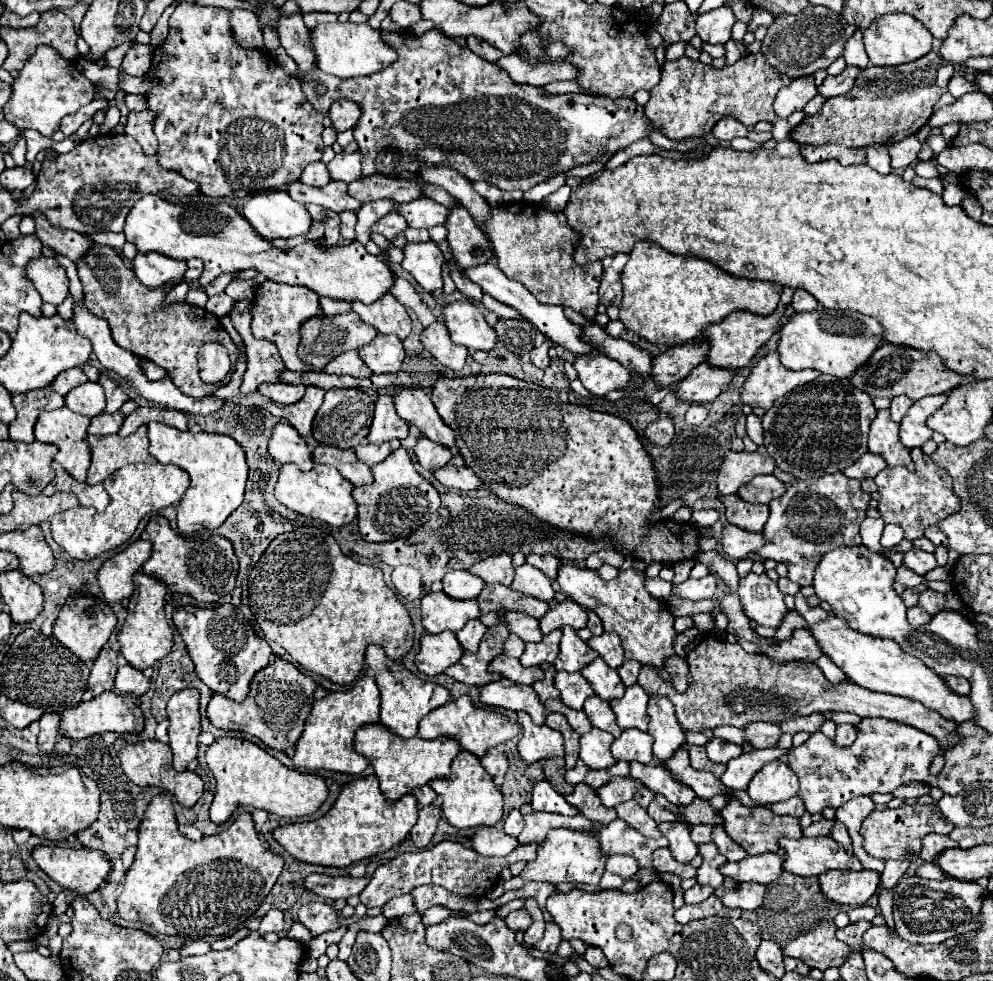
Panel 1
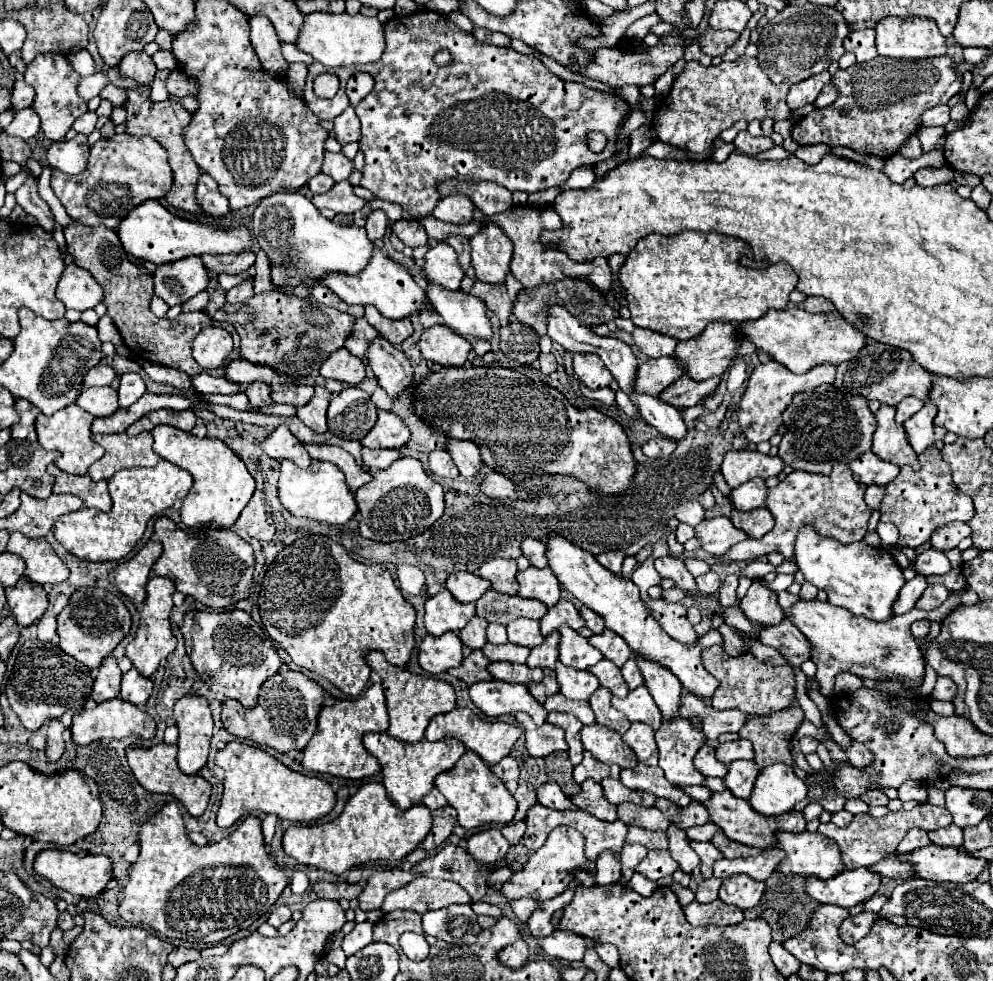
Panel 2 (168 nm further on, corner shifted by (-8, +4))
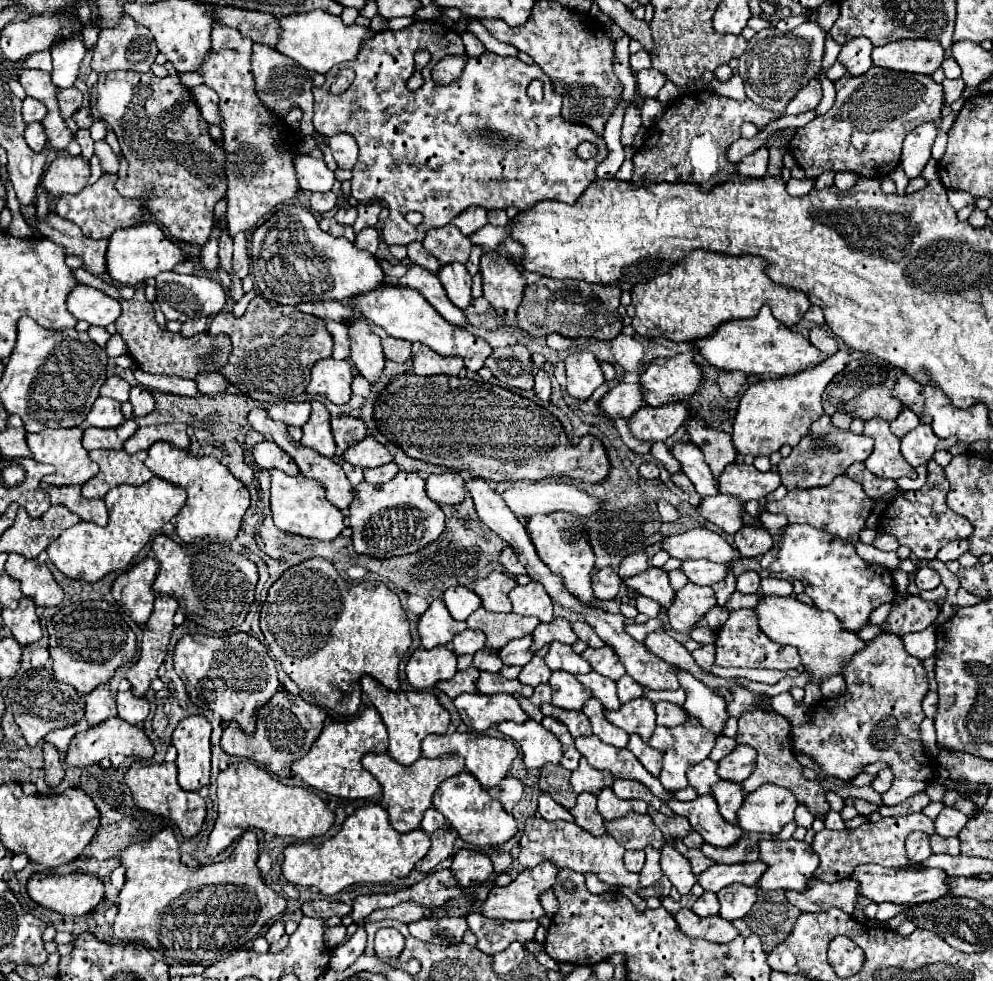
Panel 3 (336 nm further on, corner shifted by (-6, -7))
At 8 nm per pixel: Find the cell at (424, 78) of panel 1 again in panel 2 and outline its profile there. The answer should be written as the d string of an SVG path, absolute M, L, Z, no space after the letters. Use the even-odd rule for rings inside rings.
M432 10L390 18L384 24L384 40L384 54L376 64L370 62L340 66L332 70L320 62L314 62L308 68L304 102L320 120L334 120L344 112L344 104L350 104L344 90L352 72L368 72L374 78L374 90L356 106L358 118L362 122L360 150L364 154L360 186L368 188L376 198L400 204L404 210L404 220L422 220L430 216L442 198L438 194L438 186L448 178L462 182L496 182L510 192L520 190L526 194L554 186L562 188L572 170L586 164L598 164L612 156L616 130L630 112L622 98L592 90L580 82L564 82L538 58L518 54L512 48L498 48L478 42L470 32L460 30L456 24ZM444 48L450 50L454 60L450 66L440 68L432 58L438 50ZM328 70L340 78L340 90L334 98L324 100L312 92L312 80L320 72ZM590 130L600 130L608 136L604 152L590 152L586 144L586 134Z

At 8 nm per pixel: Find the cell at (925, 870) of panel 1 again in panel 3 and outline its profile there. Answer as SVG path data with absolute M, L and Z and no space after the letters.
M760 841L760 859L768 865L760 887L804 891L818 869L818 855L806 841Z

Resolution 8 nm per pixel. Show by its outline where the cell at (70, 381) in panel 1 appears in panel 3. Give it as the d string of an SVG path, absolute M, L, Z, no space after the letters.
M108 377L100 389L100 397L110 397L110 399L116 399L120 403L128 401L128 391L130 391L130 385L122 379L122 377Z

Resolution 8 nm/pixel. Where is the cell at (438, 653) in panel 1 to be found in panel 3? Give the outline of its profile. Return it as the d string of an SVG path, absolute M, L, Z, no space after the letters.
M448 647L416 649L406 665L408 683L414 689L432 689L438 681L456 673L456 655Z

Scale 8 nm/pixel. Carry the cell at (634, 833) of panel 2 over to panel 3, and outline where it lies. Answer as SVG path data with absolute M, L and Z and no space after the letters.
M644 849L644 851L646 851L646 863L644 863L644 869L640 871L640 885L650 887L662 877L660 851L656 851L656 849Z

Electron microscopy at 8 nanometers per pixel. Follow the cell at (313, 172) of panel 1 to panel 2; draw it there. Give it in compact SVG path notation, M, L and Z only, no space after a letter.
M316 174L316 176L308 182L308 188L312 190L312 194L324 194L324 192L328 192L332 186L334 186L334 182L332 182L332 178L328 178L326 174Z

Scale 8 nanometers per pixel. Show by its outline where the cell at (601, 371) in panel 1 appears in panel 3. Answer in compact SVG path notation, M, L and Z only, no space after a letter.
M574 351L566 357L566 391L580 401L590 399L594 389L604 383L600 363L590 351Z

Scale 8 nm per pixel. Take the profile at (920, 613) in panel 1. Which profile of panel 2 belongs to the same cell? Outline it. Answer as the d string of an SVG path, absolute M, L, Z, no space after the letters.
M916 620L912 626L910 626L910 634L914 640L920 640L924 636L928 636L930 632L930 620Z

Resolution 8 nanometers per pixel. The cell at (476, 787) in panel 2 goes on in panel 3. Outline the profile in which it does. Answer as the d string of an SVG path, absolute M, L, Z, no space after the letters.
M468 771L454 775L446 783L442 783L434 793L432 805L452 823L452 827L458 831L460 839L464 839L466 843L472 843L476 847L502 845L510 837L514 837L518 831L516 819L502 807L500 801L494 801L488 795L488 791L482 789L482 785L478 785L478 779Z

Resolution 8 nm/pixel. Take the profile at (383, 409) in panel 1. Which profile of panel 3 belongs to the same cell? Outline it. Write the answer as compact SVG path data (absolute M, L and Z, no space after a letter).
M370 435L356 443L352 449L348 449L346 453L342 453L342 457L358 467L378 467L392 461L390 451Z

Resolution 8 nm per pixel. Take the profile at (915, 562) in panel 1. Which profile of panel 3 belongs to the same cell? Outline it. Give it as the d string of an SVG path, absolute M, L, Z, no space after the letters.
M922 567L918 573L916 573L916 587L918 589L934 589L940 585L940 575L930 569L930 567Z

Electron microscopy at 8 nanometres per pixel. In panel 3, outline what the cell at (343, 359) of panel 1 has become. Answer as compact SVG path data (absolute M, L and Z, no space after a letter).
M324 359L318 361L312 369L312 381L306 389L306 393L312 395L324 395L332 403L348 403L352 397L352 381L354 373L348 361L336 361L336 359Z

